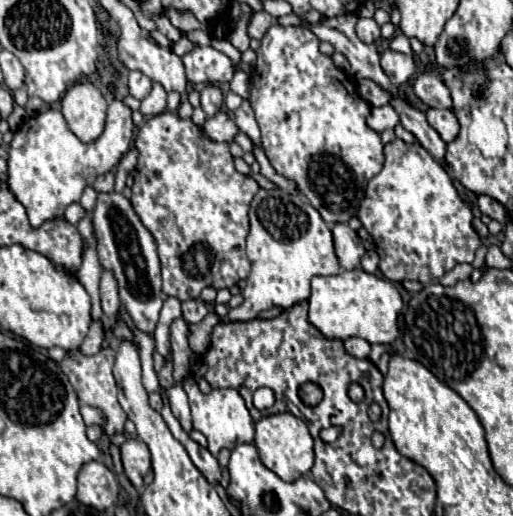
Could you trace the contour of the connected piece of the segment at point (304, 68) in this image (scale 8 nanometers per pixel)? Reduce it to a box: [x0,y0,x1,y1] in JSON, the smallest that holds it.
[249,27,383,223]

